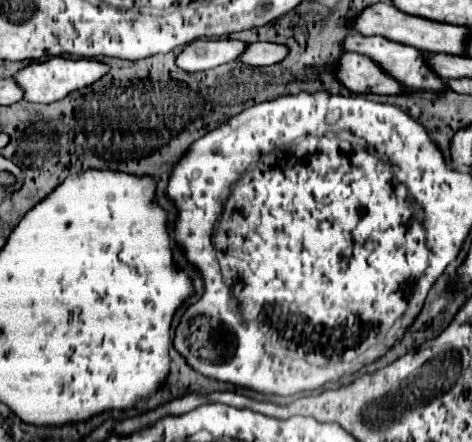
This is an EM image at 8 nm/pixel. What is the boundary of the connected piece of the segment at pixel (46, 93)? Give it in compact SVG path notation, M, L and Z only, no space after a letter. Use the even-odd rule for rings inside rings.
M48 58L46 62L34 62L28 68L20 70L14 78L20 82L20 86L26 90L28 102L40 102L40 104L52 104L62 98L66 98L70 92L92 86L102 76L110 72L110 66L98 60L68 60L68 58Z

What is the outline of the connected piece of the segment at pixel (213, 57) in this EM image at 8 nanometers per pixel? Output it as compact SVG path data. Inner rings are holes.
M196 40L184 48L176 64L186 72L210 70L242 56L246 42L240 40Z

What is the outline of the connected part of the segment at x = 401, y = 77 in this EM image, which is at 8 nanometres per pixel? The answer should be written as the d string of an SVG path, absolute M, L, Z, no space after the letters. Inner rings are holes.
M352 34L346 38L344 42L348 52L358 52L358 54L370 54L370 58L374 58L376 62L382 62L386 66L386 70L390 70L390 74L394 74L394 78L398 78L398 82L406 84L408 88L416 88L416 90L432 90L432 92L442 92L446 90L446 82L430 68L430 64L426 62L426 56L422 50L414 48L414 46L406 46L394 40L388 40L384 36L362 36L362 34Z

